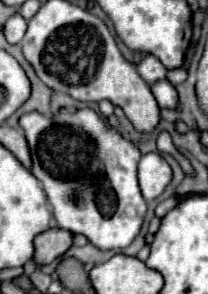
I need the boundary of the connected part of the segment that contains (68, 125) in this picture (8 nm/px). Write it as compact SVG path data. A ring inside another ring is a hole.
M60 107L52 117L32 111L22 115L18 125L28 141L32 157L30 171L48 195L56 225L86 235L90 243L100 249L128 247L138 235L146 215L146 201L136 179L140 149L90 107Z

